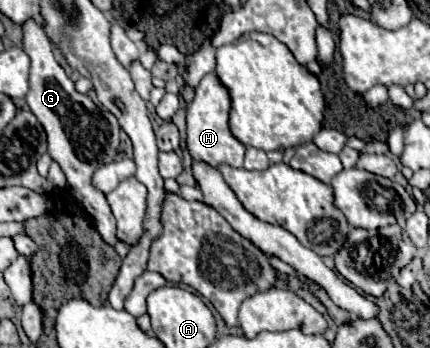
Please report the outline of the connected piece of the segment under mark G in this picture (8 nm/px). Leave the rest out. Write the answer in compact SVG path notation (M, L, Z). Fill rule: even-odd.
M32 18L22 24L22 44L24 52L32 60L30 68L30 92L26 102L38 122L42 122L46 136L48 136L48 154L62 166L68 178L68 190L72 192L74 200L96 218L96 230L100 236L114 246L116 238L116 220L110 212L106 196L92 184L92 174L102 166L110 164L118 158L120 150L120 126L108 110L100 110L86 94L80 94L74 88L74 82L66 76L64 68L56 62L52 44L44 32L44 28L34 22Z

